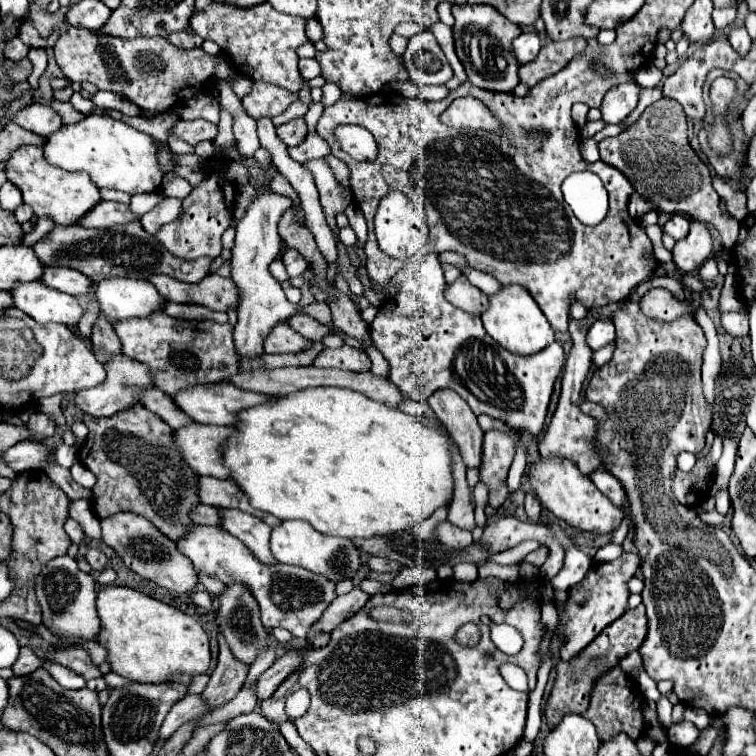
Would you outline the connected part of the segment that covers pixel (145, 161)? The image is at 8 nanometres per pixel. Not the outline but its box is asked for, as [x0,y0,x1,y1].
[43,115,163,195]

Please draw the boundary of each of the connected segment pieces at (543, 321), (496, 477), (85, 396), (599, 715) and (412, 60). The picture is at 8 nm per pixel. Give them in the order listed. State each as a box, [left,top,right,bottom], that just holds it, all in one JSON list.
[[481,285,555,357],[481,429,515,489],[75,355,153,417],[583,667,645,741],[403,31,453,85]]

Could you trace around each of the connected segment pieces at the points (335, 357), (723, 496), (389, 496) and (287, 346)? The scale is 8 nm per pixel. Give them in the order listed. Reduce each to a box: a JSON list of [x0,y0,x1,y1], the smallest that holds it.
[[313,345,371,373],[715,489,731,515],[223,387,455,539],[265,321,311,353]]

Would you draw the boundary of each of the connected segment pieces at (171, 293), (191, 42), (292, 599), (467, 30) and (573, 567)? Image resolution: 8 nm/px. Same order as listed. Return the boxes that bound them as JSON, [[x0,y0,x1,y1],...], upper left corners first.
[[149,273,237,311],[169,33,203,49],[177,525,335,639],[453,5,521,91],[547,521,591,591]]

